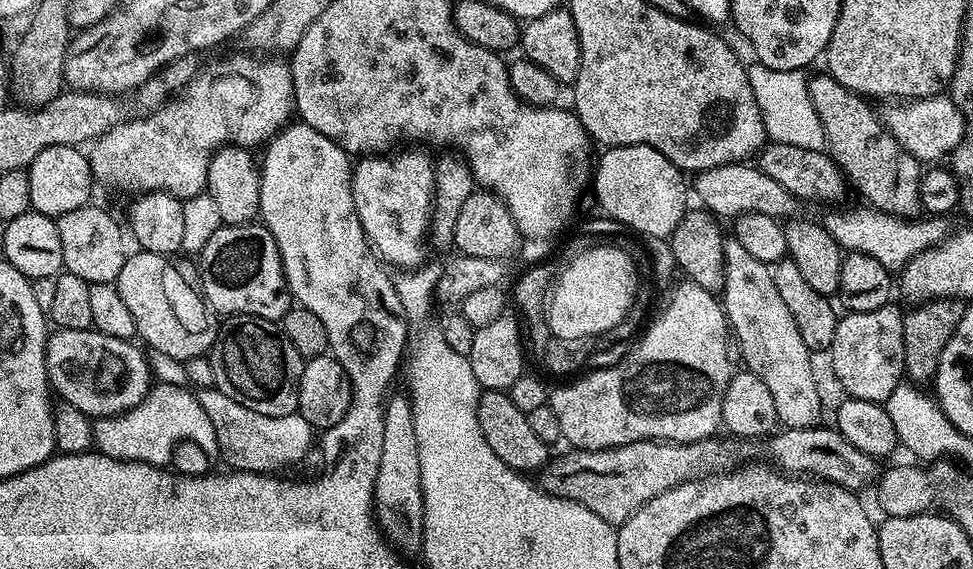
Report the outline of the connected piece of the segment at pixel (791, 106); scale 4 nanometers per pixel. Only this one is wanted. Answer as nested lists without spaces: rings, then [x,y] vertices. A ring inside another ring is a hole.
[[[758,62],[749,63],[747,70],[767,139],[777,144],[798,146],[802,150],[825,151],[822,122],[818,122],[818,110],[814,110],[814,102],[810,102],[809,77],[803,71],[770,70],[770,66]]]

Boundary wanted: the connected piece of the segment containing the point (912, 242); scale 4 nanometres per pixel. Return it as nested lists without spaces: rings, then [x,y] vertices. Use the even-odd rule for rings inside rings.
[[[871,206],[863,207],[834,213],[826,220],[827,230],[840,243],[841,249],[870,254],[870,258],[878,258],[878,262],[890,270],[903,270],[913,256],[939,244],[950,232],[948,220],[944,218],[908,219],[878,212]]]

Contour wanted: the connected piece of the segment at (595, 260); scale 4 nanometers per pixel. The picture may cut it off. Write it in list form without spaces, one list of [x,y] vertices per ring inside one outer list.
[[[597,243],[584,254],[579,254],[563,265],[564,273],[559,273],[552,289],[552,295],[548,301],[548,329],[553,336],[558,338],[586,338],[597,336],[622,322],[626,314],[631,310],[636,298],[637,272],[635,263],[630,255],[617,248],[615,243]]]

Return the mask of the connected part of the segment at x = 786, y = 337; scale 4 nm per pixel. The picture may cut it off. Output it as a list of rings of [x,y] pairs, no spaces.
[[[735,238],[725,239],[724,260],[722,303],[735,343],[736,340],[740,343],[743,367],[762,378],[774,398],[777,421],[784,428],[817,427],[824,404],[820,401],[820,388],[812,369],[814,356],[806,342],[802,342],[802,334],[798,334],[798,325],[790,309],[774,287],[771,267],[753,258]]]

